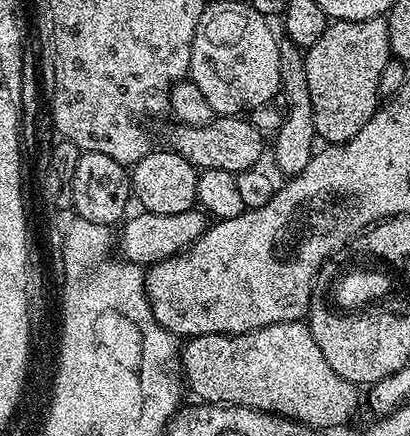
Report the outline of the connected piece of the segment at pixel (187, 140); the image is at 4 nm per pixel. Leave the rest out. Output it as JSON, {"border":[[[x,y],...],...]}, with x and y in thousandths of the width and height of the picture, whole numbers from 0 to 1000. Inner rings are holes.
{"border":[[[527,266],[505,287],[424,289],[417,305],[415,339],[441,356],[478,390],[527,388],[568,399],[600,388],[620,388],[641,360],[641,323],[646,310],[600,266]]]}

